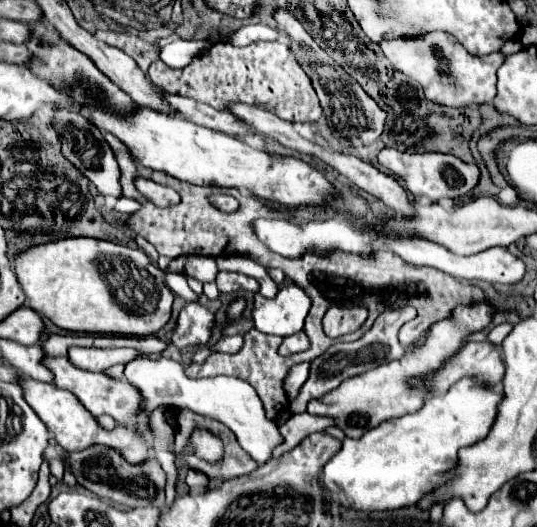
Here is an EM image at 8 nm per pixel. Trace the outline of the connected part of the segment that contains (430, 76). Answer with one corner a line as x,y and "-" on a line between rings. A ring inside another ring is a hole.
442,31
424,35
422,39
382,41
380,47
390,63
404,75
416,79
424,87
424,95
434,103
464,107
468,103
492,103
492,99
496,97
496,69
504,61
502,53
474,57
452,35
446,35
-
444,61
448,71
444,71

